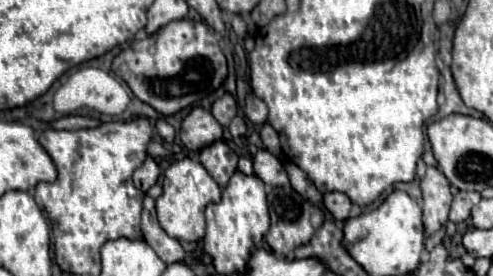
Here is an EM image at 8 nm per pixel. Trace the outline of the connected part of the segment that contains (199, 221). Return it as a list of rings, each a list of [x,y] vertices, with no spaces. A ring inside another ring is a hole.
[[[187,156],[175,161],[165,171],[163,195],[157,199],[157,217],[165,233],[177,241],[199,243],[205,237],[205,207],[209,203],[219,203],[221,189],[199,163],[198,156]]]

